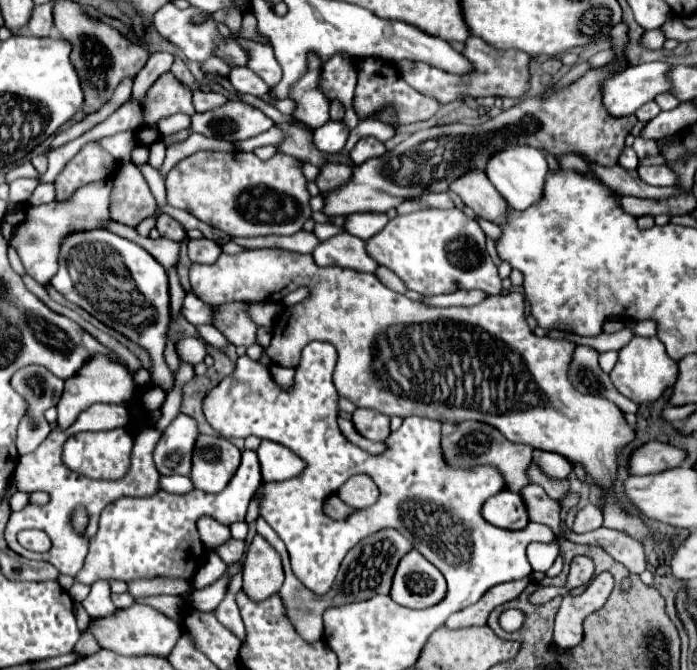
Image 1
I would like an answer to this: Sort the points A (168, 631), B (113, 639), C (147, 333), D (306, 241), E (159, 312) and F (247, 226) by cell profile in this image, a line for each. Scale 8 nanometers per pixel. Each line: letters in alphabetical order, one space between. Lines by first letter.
A B
C E
D
F

